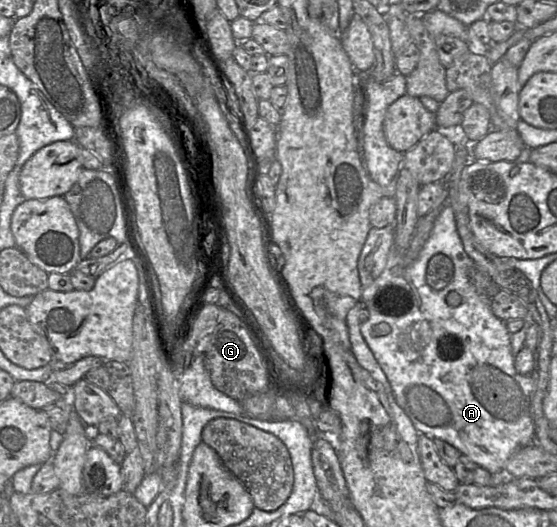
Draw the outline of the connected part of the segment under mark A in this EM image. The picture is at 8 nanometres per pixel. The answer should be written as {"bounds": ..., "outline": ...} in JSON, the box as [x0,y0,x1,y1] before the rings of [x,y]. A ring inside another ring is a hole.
{"bounds":[357,135,536,475],"outline":[[[457,135],[455,159],[444,181],[448,189],[448,201],[442,207],[415,261],[406,262],[405,250],[394,246],[395,222],[383,228],[370,228],[357,264],[362,287],[361,300],[369,311],[368,319],[360,324],[360,331],[384,372],[396,403],[418,433],[451,444],[494,475],[504,474],[507,460],[517,449],[536,444],[534,422],[530,414],[534,379],[531,374],[522,375],[516,371],[511,334],[506,323],[493,314],[490,299],[478,294],[469,279],[469,270],[474,262],[464,250],[452,203],[457,201],[462,171],[471,160],[472,144]],[[368,255],[374,260],[371,272],[364,268],[364,259]],[[450,292],[461,296],[459,306],[451,307],[447,304],[446,298]]]}

